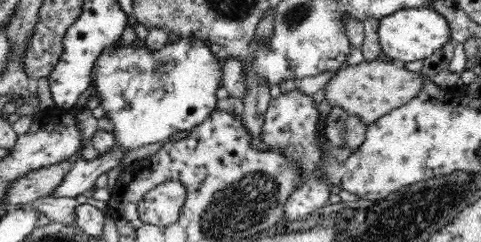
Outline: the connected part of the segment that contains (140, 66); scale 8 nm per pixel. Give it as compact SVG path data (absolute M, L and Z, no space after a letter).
M182 37L153 52L146 45L134 48L123 42L106 48L94 66L91 81L96 83L97 94L102 95L101 106L116 128L113 133L117 146L94 161L86 161L81 156L75 158L70 172L49 195L82 200L101 173L116 168L122 151L166 140L173 133L192 130L204 123L218 105L218 55L210 52L206 41Z

